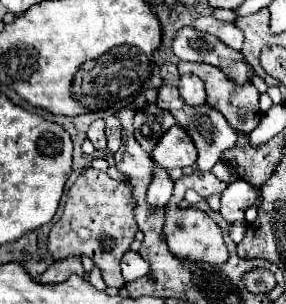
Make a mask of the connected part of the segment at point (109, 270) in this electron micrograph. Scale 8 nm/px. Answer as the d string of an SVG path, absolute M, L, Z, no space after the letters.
M86 168L70 186L62 218L52 226L48 240L52 258L62 260L68 256L88 256L102 270L106 286L124 288L126 282L122 282L120 260L138 232L132 200L134 198L128 184L112 180L106 172L96 168Z

